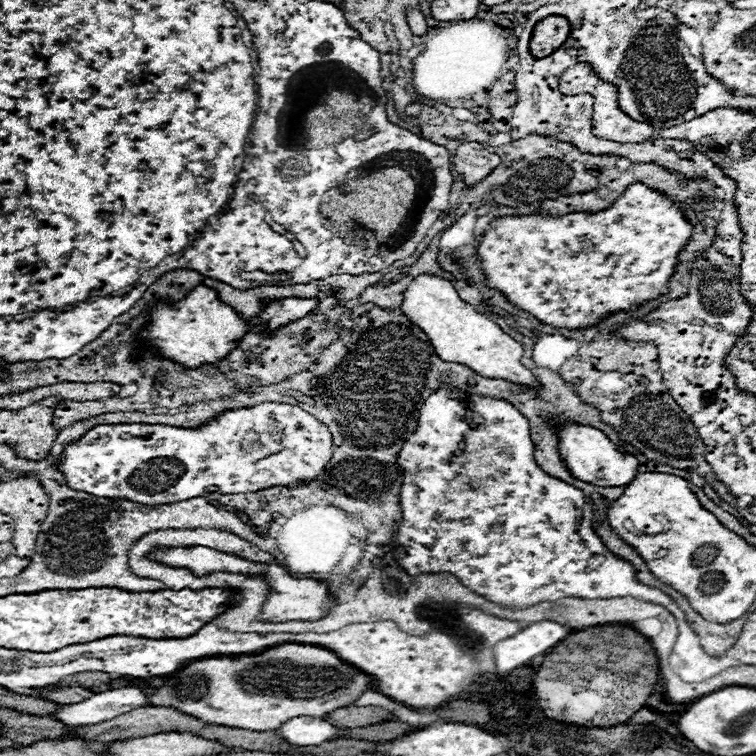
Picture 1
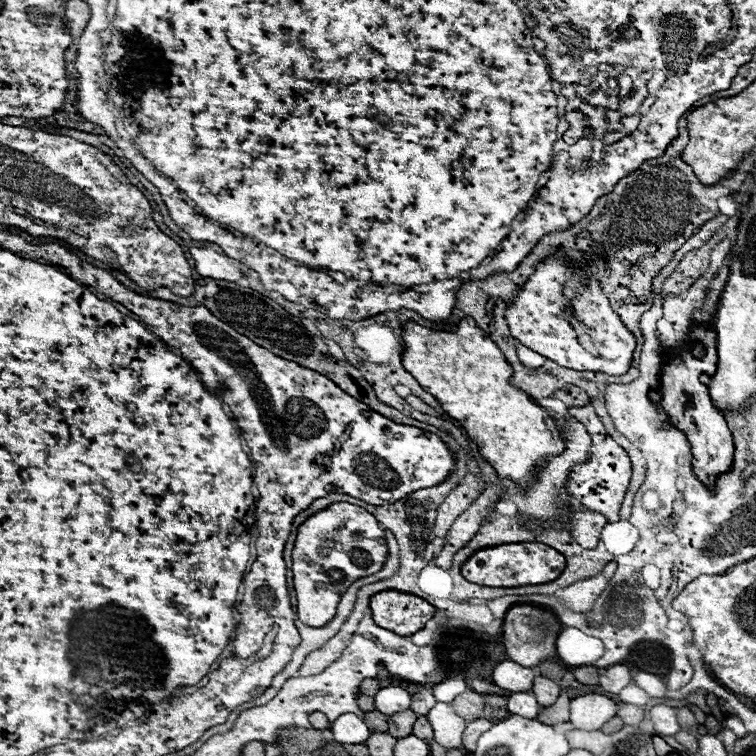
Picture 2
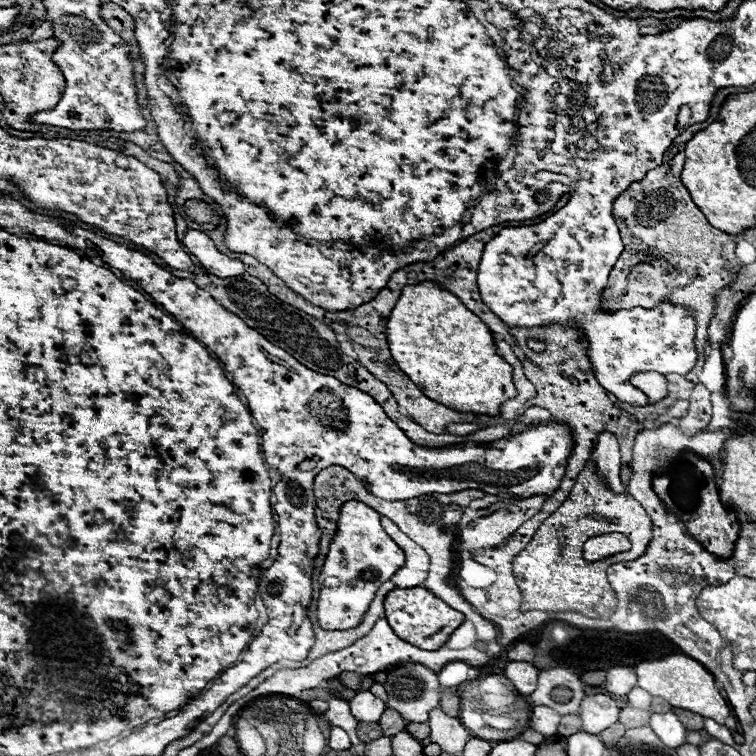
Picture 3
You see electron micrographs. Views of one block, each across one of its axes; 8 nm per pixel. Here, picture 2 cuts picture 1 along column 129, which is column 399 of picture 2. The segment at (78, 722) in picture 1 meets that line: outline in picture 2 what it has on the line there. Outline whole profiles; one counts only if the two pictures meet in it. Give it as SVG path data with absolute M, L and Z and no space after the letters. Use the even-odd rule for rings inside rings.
M388 686L388 688L382 688L376 696L374 696L374 702L376 702L376 710L382 710L382 714L394 714L394 712L402 712L402 710L408 710L410 708L410 694L400 688L400 686Z

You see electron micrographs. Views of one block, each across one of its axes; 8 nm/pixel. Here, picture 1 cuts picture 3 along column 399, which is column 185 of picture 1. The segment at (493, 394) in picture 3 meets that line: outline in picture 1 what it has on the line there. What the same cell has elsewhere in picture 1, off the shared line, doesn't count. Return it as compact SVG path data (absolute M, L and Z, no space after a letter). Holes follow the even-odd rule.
M196 286L184 300L170 306L158 302L150 308L150 324L142 330L142 338L152 342L164 356L184 364L186 368L198 368L206 362L222 360L246 332L246 322L224 302L218 302L214 290ZM228 320L228 322L226 322Z

